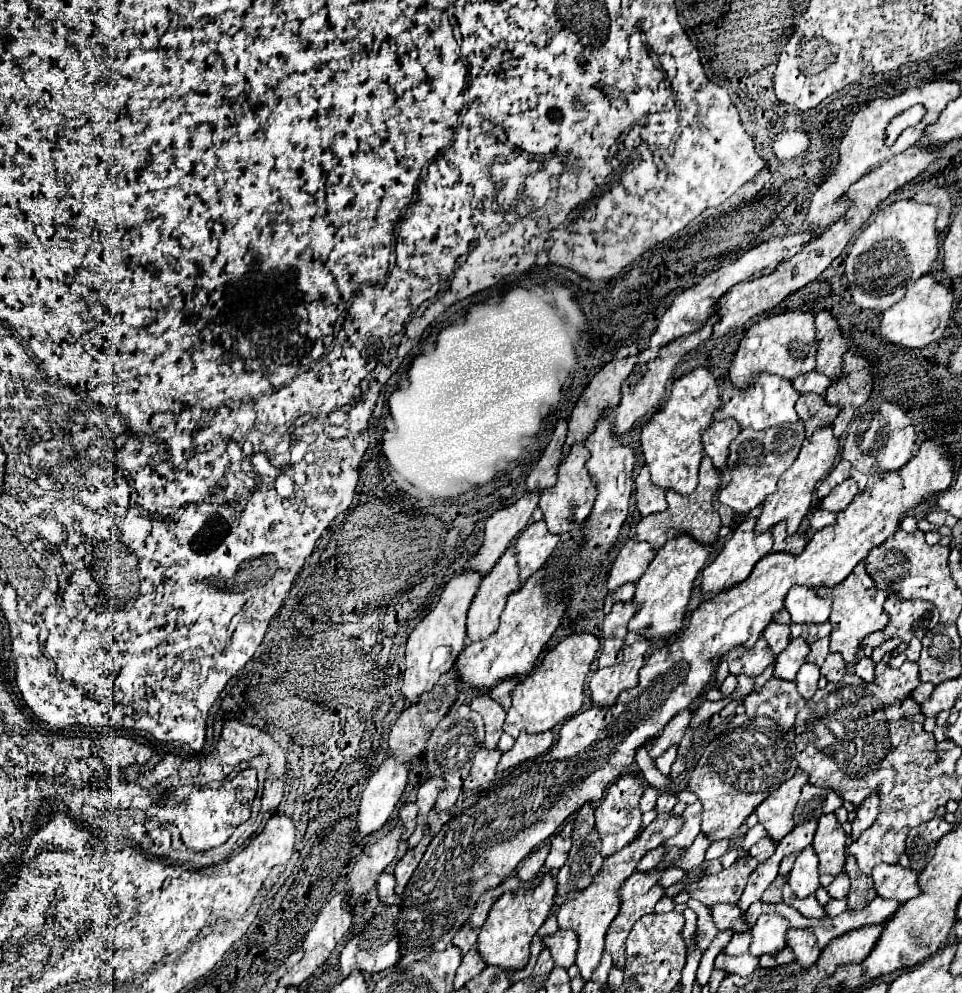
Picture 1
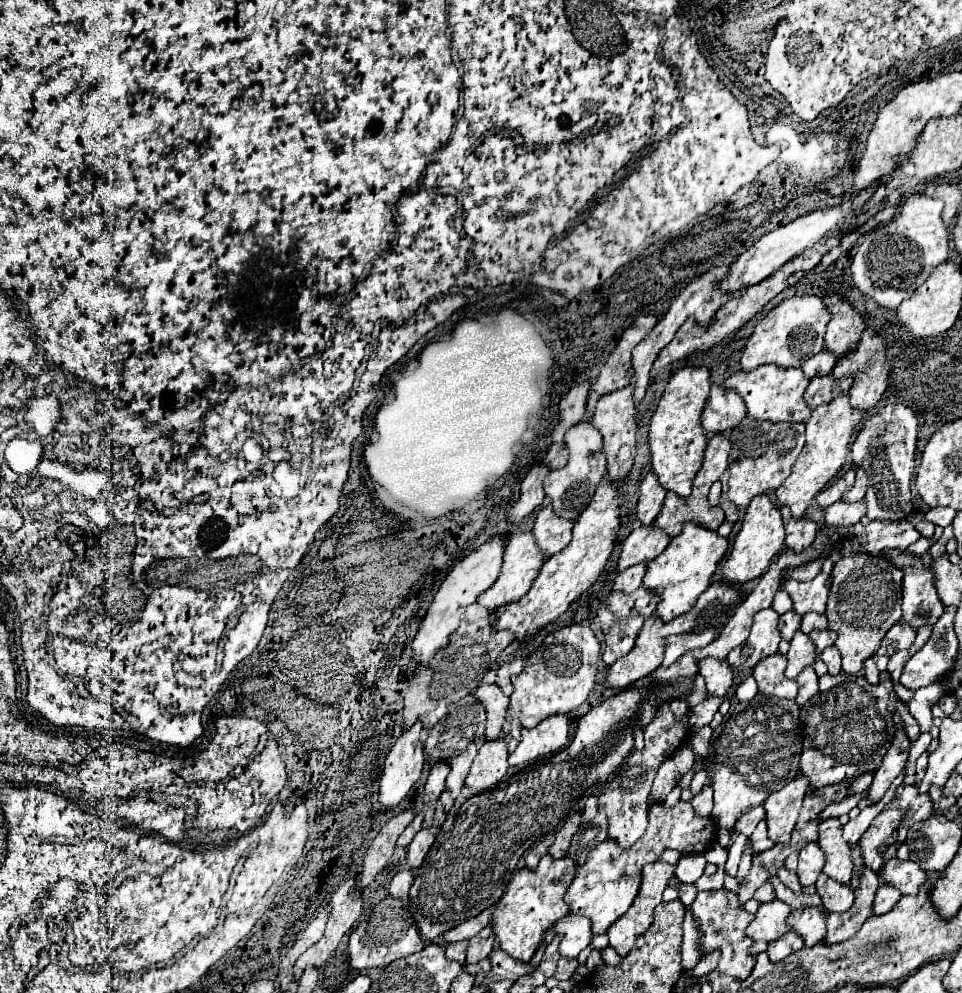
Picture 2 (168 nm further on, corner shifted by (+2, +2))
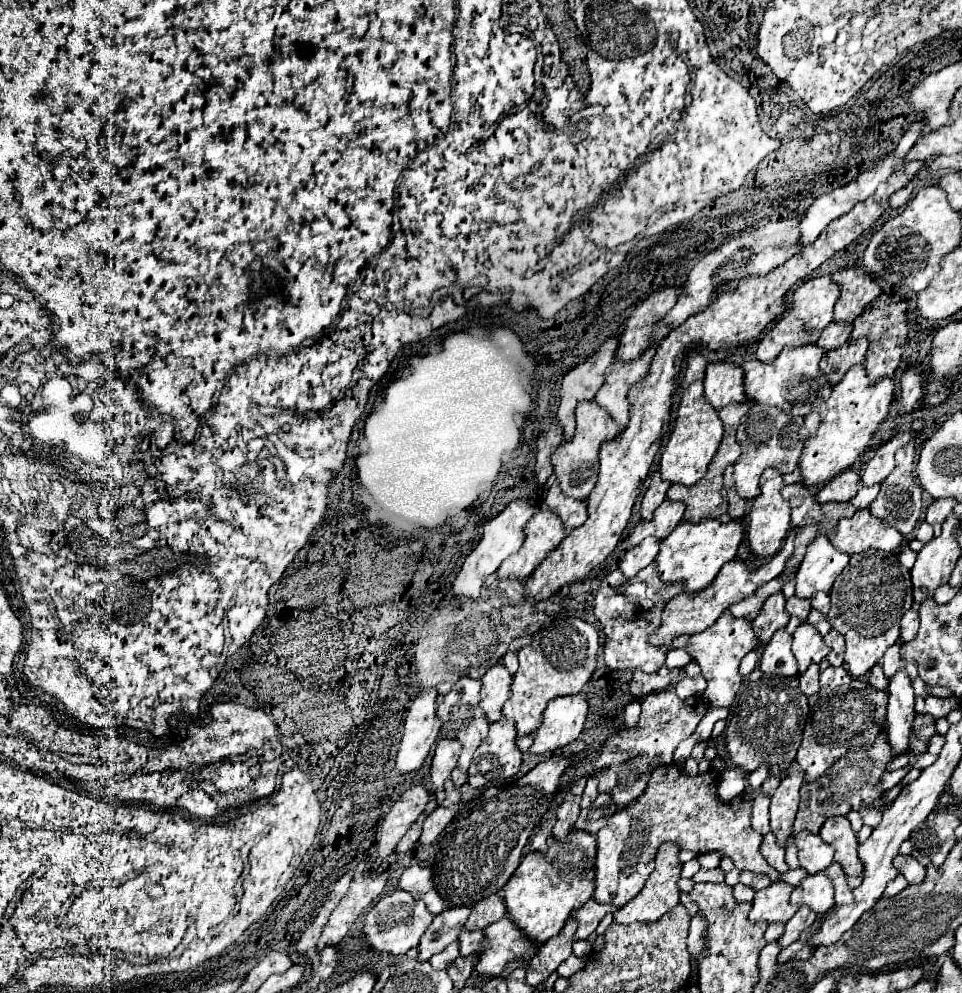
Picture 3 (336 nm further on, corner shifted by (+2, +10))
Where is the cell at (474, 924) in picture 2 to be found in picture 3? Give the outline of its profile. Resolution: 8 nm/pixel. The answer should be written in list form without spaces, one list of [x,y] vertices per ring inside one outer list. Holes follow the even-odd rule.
[[[457,907],[449,909],[441,915],[435,915],[431,927],[427,929],[427,935],[421,937],[419,943],[419,961],[429,961],[435,953],[443,951],[449,943],[457,941],[457,935],[467,921],[469,907]]]

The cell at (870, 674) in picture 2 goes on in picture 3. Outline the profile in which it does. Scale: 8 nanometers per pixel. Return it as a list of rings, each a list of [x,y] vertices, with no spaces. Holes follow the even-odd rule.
[[[875,665],[875,669],[871,669],[871,673],[869,673],[869,683],[871,683],[875,689],[879,689],[879,691],[887,691],[889,679],[885,677],[881,665]]]

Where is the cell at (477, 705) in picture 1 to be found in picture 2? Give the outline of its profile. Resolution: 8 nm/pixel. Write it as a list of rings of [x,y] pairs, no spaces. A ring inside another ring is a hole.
[[[483,685],[475,689],[475,697],[483,703],[487,711],[487,721],[485,721],[485,735],[489,741],[499,739],[503,721],[505,721],[505,711],[509,707],[509,697],[501,693],[497,685]]]

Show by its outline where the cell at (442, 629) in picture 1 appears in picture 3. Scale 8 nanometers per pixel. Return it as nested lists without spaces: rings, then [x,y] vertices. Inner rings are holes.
[[[519,497],[519,499],[515,499],[515,501],[509,503],[509,509],[503,509],[495,519],[491,519],[493,525],[485,525],[485,533],[483,533],[479,545],[477,545],[477,547],[471,551],[471,555],[465,559],[465,563],[463,563],[459,575],[455,577],[453,587],[451,587],[451,591],[447,593],[447,597],[451,597],[451,595],[457,597],[457,599],[463,599],[463,597],[465,597],[465,599],[477,599],[477,597],[479,597],[479,589],[481,589],[483,581],[485,581],[491,573],[495,573],[495,571],[499,569],[499,565],[501,565],[509,555],[517,553],[519,547],[523,545],[523,541],[525,541],[523,529],[525,529],[527,521],[529,521],[531,515],[533,515],[531,505],[533,505],[531,499]]]

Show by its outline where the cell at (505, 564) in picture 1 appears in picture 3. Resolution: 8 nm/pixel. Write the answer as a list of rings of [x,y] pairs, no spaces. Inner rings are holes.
[[[541,507],[531,517],[531,521],[525,527],[525,533],[527,533],[527,537],[525,537],[525,543],[521,545],[521,549],[515,555],[507,557],[503,561],[503,565],[499,567],[497,575],[501,579],[515,575],[525,581],[567,535],[561,517],[557,517],[557,513],[547,507]]]

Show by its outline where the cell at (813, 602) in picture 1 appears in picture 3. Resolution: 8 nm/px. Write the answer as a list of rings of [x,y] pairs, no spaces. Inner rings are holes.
[[[819,535],[805,553],[803,563],[795,573],[797,595],[803,599],[813,597],[815,591],[829,593],[837,575],[847,567],[849,555],[835,549],[825,535]]]

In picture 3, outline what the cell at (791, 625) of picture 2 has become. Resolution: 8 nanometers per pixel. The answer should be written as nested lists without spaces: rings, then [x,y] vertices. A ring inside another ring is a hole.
[[[795,595],[791,599],[787,599],[787,613],[789,615],[797,615],[801,621],[805,621],[809,611],[811,611],[811,599],[799,599]]]

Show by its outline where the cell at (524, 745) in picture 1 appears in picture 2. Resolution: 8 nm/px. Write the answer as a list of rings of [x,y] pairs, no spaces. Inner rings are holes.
[[[555,715],[539,723],[531,731],[523,731],[523,739],[517,749],[509,755],[509,765],[517,767],[523,763],[533,763],[537,759],[549,757],[569,743],[569,717]]]

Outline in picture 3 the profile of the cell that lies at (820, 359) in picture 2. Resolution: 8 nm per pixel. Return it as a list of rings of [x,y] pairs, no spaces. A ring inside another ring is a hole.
[[[829,323],[825,329],[823,329],[823,333],[821,333],[821,337],[819,337],[819,345],[823,345],[827,351],[829,349],[835,349],[835,347],[839,347],[839,345],[843,345],[847,339],[849,339],[849,335],[851,335],[851,331],[853,331],[853,323]]]

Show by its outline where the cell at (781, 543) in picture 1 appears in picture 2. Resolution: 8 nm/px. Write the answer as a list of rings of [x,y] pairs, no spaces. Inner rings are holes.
[[[799,519],[799,521],[789,521],[785,525],[785,547],[791,549],[793,553],[801,553],[803,549],[807,549],[813,541],[815,541],[815,531],[817,525],[809,519]]]

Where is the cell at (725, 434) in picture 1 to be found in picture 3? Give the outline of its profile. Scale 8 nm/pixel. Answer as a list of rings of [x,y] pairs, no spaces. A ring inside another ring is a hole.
[[[709,363],[705,375],[705,397],[715,407],[721,409],[729,403],[745,403],[743,369],[731,363]]]

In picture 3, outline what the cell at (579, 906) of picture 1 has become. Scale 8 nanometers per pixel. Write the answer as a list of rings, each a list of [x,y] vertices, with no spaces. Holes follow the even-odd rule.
[[[675,763],[655,767],[647,783],[647,791],[643,791],[635,805],[627,805],[625,809],[613,813],[607,825],[597,833],[597,889],[593,899],[615,907],[623,907],[631,901],[655,869],[657,849],[667,841],[681,843],[681,849],[695,853],[721,851],[733,859],[739,871],[747,869],[753,873],[765,873],[771,881],[779,881],[779,873],[771,869],[759,853],[761,835],[751,827],[753,789],[747,789],[743,801],[733,807],[731,803],[719,799],[717,779],[719,775],[715,771],[689,777]]]

